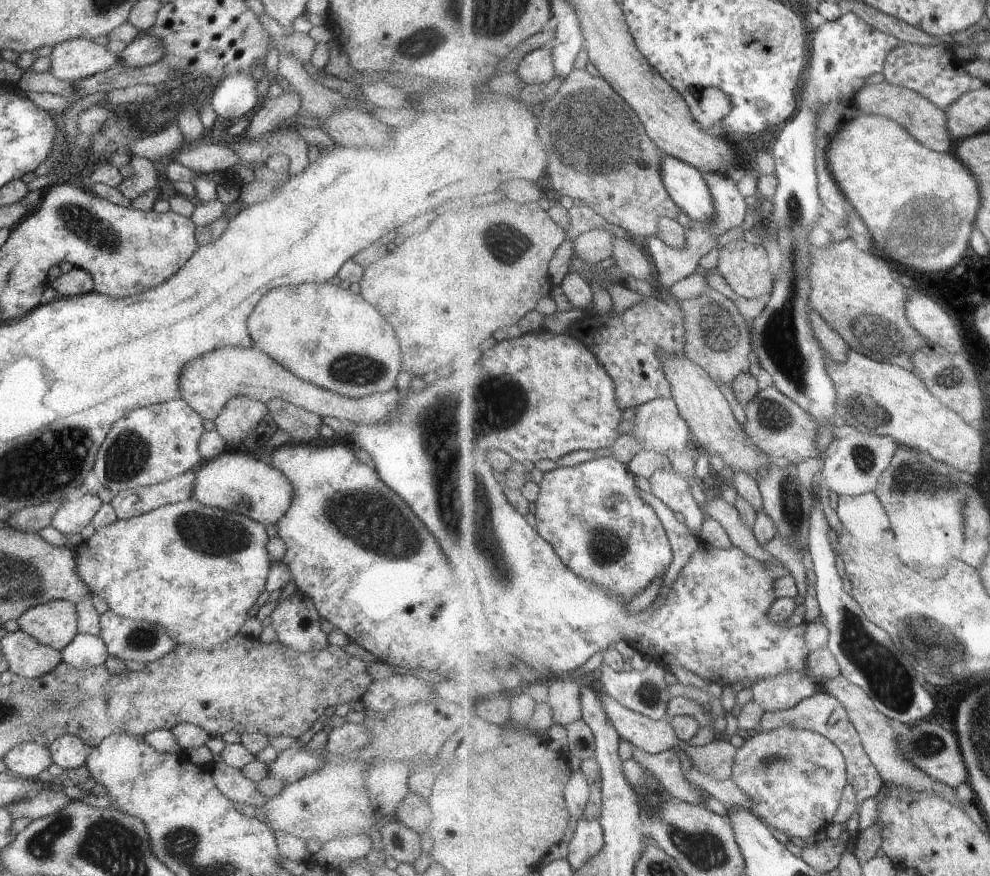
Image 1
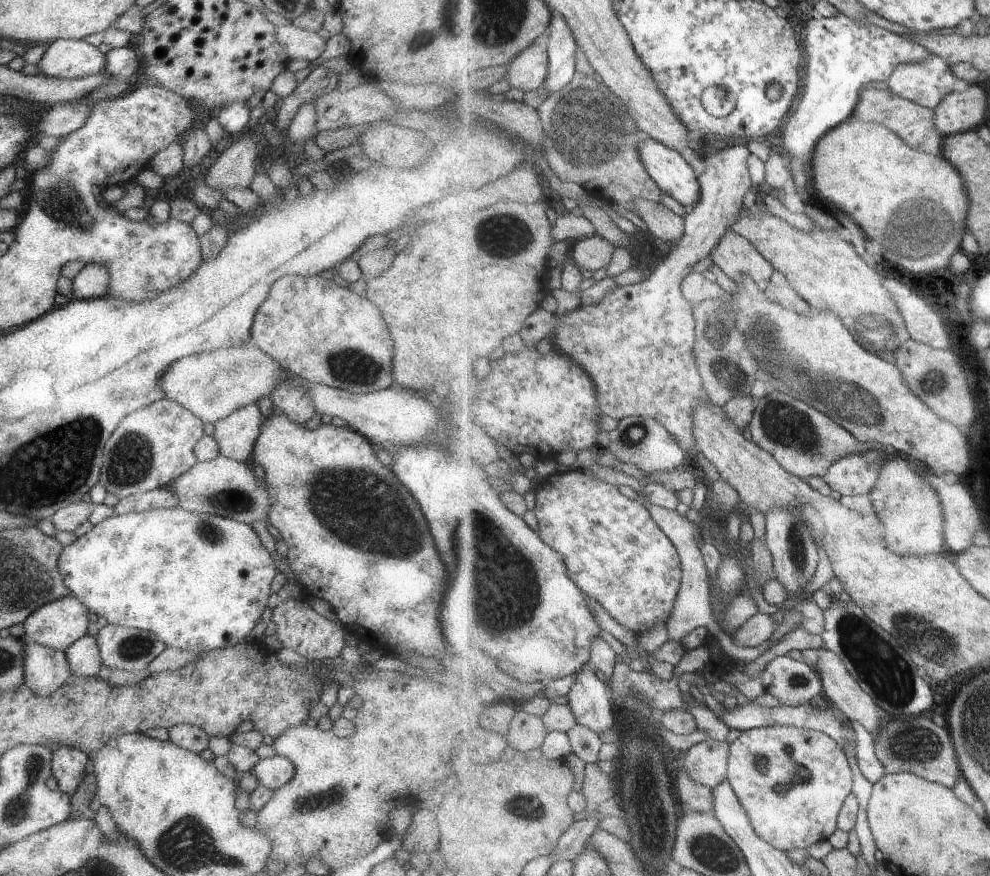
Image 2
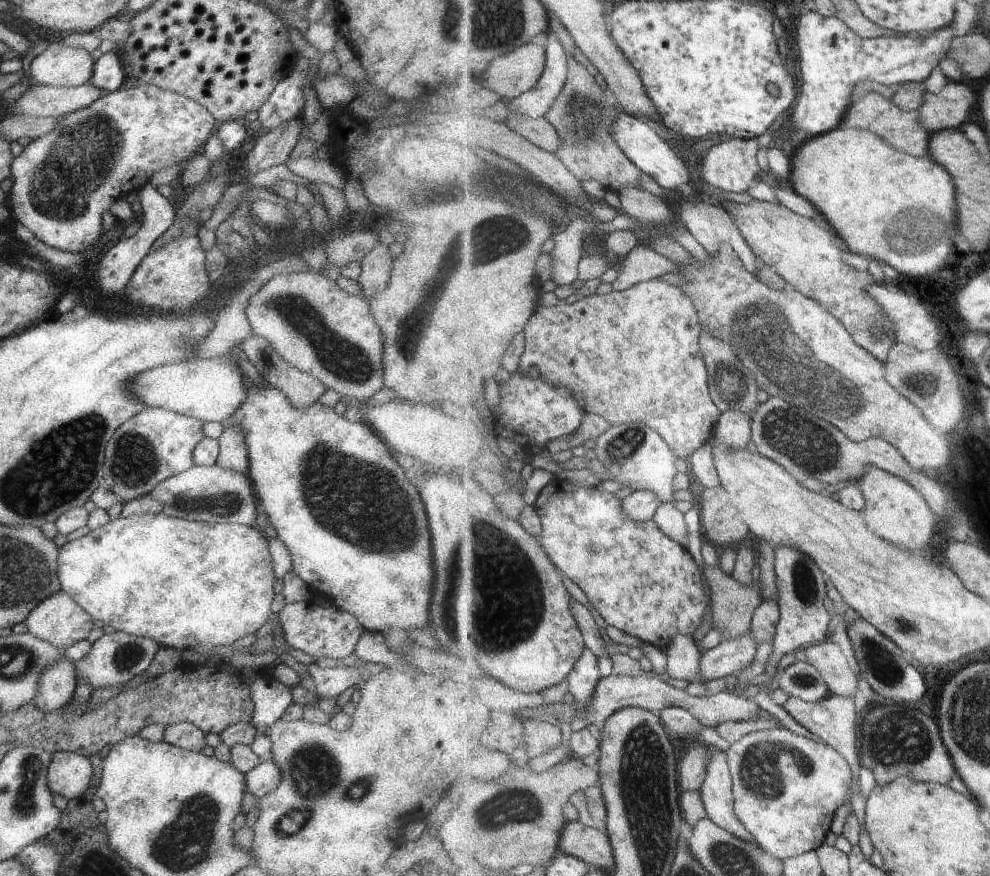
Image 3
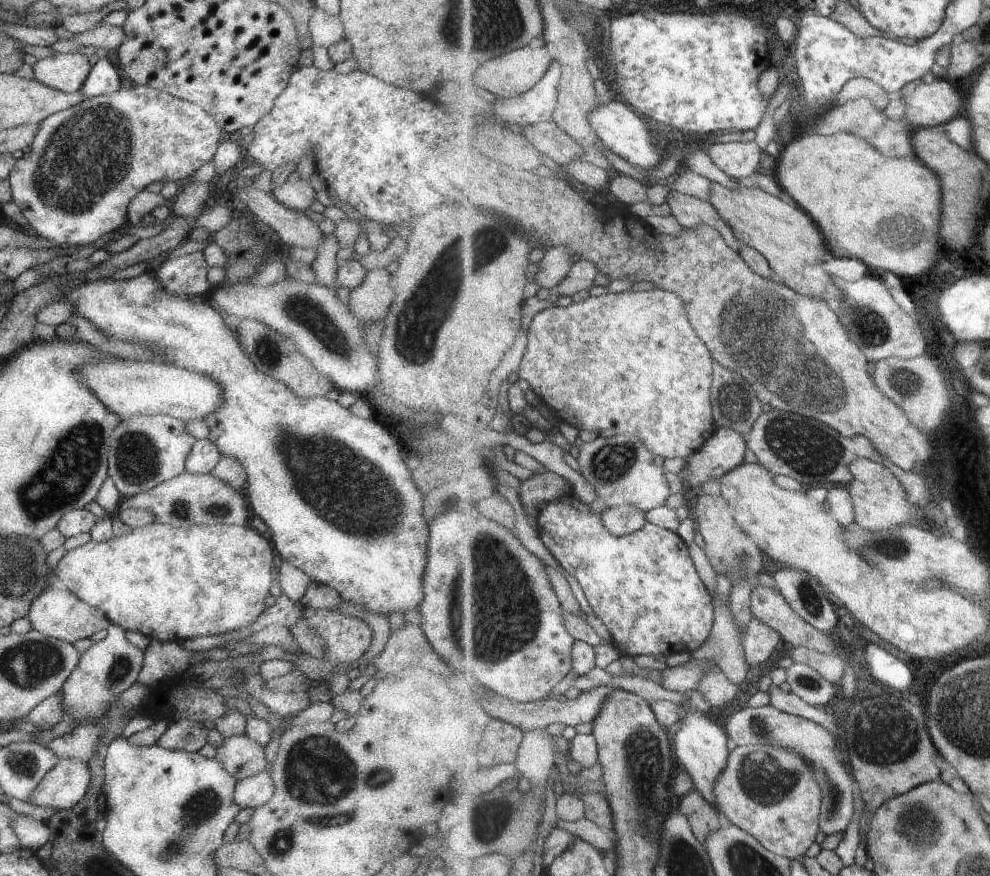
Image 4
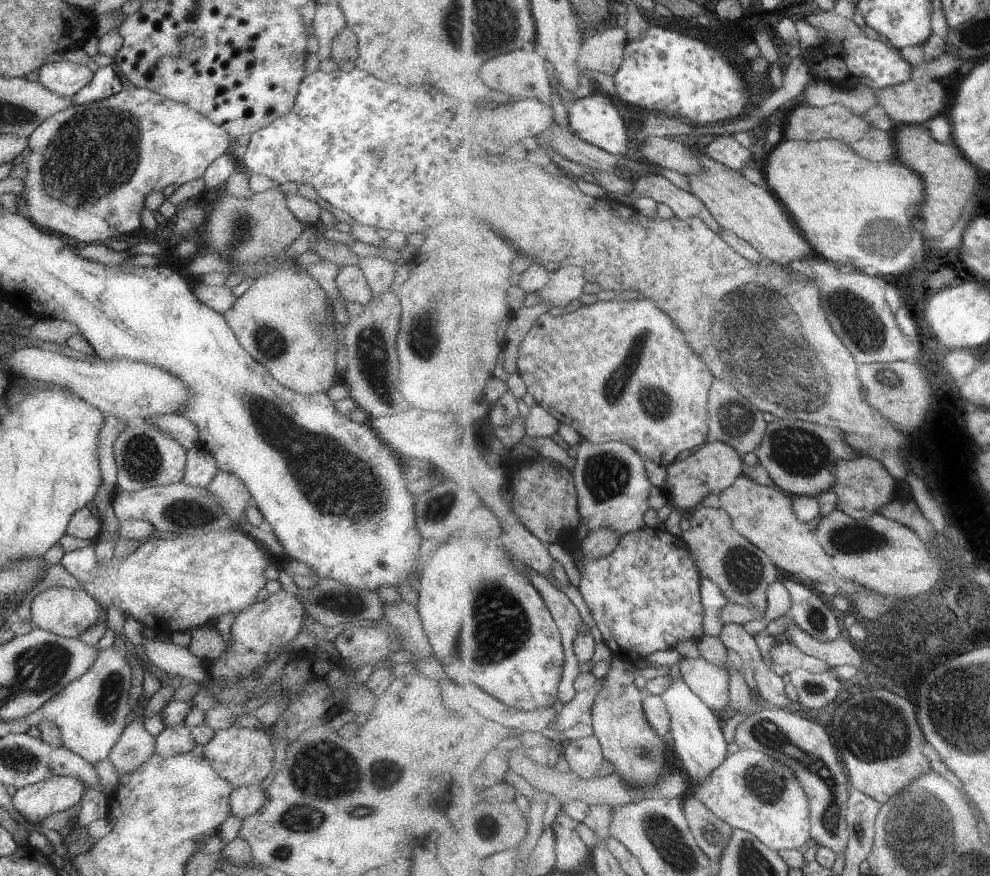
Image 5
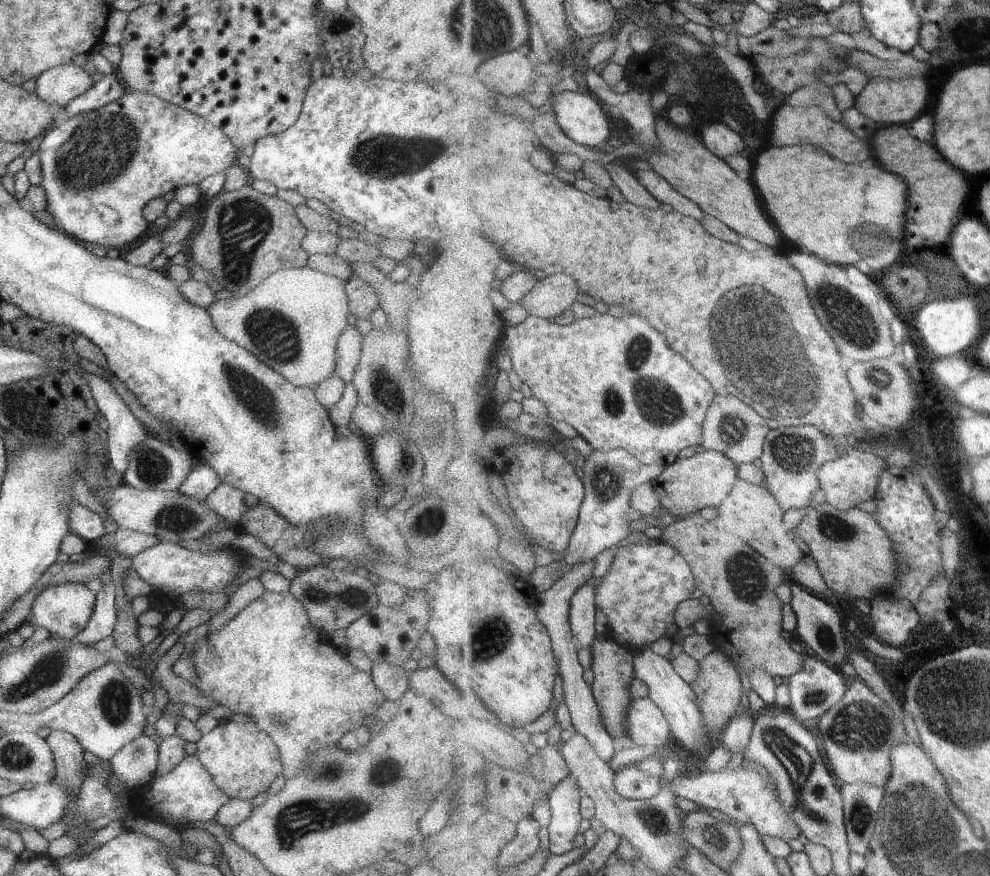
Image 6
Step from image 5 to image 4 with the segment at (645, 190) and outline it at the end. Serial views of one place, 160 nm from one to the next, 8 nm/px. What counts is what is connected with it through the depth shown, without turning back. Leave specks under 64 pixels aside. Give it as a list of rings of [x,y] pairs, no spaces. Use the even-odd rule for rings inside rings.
[[[672,188],[666,197],[666,202],[683,228],[690,229],[701,225],[712,226],[723,235],[723,238],[733,250],[740,252],[741,240],[708,200],[703,200]]]

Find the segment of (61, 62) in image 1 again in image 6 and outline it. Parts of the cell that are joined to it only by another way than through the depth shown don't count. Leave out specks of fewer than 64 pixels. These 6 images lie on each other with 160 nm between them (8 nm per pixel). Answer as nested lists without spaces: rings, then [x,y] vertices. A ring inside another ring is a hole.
[[[69,63],[48,68],[38,74],[35,78],[34,93],[45,102],[64,107],[92,84],[91,77],[82,67]]]

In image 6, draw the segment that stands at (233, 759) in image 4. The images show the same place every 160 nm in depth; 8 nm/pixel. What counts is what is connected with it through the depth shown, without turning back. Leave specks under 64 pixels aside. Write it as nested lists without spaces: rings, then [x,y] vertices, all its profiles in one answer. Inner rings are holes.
[[[218,722],[213,730],[199,737],[193,755],[210,774],[213,784],[229,799],[250,801],[256,794],[265,792],[277,774],[282,772],[277,747],[269,735],[253,722]]]

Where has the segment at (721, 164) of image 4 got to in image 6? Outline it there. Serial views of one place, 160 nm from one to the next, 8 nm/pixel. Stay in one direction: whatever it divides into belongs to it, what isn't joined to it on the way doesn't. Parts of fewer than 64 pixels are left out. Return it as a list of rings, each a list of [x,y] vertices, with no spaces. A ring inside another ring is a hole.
[[[715,122],[701,132],[701,141],[714,155],[726,159],[728,156],[740,155],[745,142],[727,123]]]

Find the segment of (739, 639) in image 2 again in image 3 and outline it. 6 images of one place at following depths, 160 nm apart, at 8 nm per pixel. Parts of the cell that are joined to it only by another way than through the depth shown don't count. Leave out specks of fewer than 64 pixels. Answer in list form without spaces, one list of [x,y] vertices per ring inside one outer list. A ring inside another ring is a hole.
[[[749,633],[741,640],[719,644],[702,653],[700,662],[700,680],[715,680],[739,672],[757,661],[759,653],[755,641]]]

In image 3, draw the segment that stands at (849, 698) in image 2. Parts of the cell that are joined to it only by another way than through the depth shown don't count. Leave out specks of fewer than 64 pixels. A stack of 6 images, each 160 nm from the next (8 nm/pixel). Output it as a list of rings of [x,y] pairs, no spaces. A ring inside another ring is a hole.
[[[827,641],[809,646],[804,654],[807,662],[816,666],[822,674],[832,696],[853,697],[857,692],[859,680],[837,643]]]

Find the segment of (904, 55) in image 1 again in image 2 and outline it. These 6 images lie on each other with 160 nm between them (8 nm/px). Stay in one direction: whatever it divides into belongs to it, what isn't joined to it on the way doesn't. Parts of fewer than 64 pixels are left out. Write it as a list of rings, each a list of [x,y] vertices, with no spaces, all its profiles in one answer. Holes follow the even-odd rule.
[[[935,55],[928,61],[899,65],[887,86],[899,96],[931,110],[951,94],[957,86],[957,77],[947,62]]]

